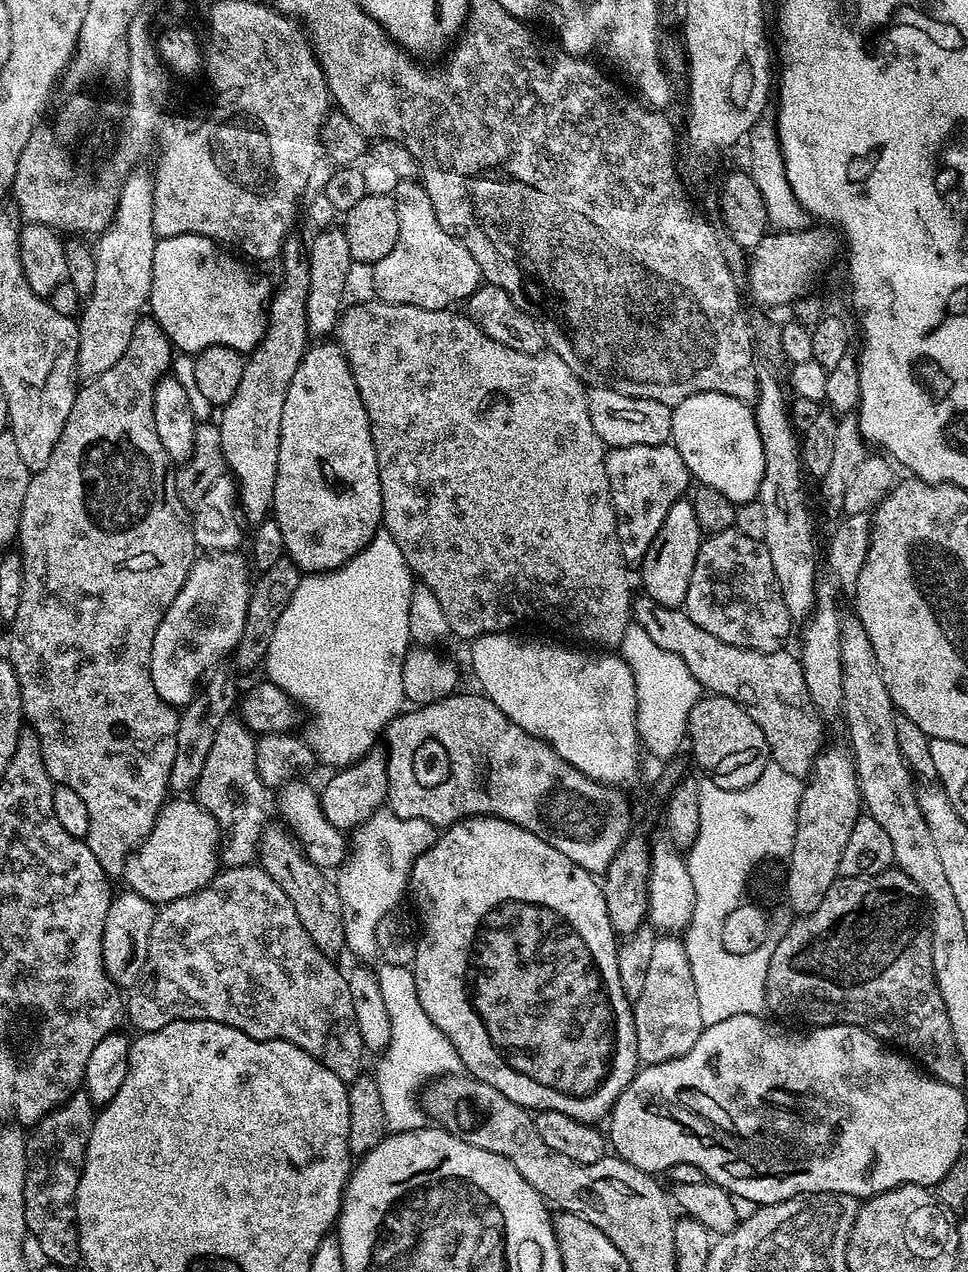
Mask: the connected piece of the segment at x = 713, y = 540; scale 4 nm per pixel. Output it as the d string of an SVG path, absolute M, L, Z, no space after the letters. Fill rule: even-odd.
M735 527L701 539L690 590L686 590L682 608L695 624L723 644L753 648L756 652L777 651L794 625L763 539L747 537Z

